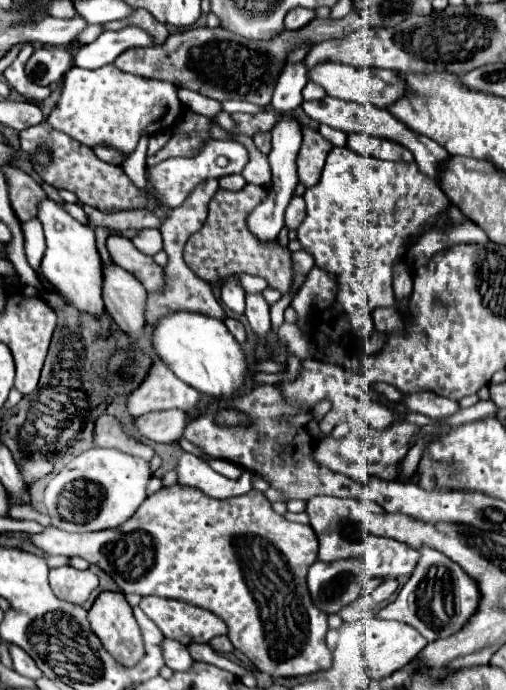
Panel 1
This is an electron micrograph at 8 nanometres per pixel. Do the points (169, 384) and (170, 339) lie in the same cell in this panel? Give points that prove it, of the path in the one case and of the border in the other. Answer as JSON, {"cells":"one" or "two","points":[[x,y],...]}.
{"cells":"two","points":[[156,358],[162,360],[162,362],[180,380],[182,380],[182,382],[189,384],[192,388],[195,388],[203,396]]}

